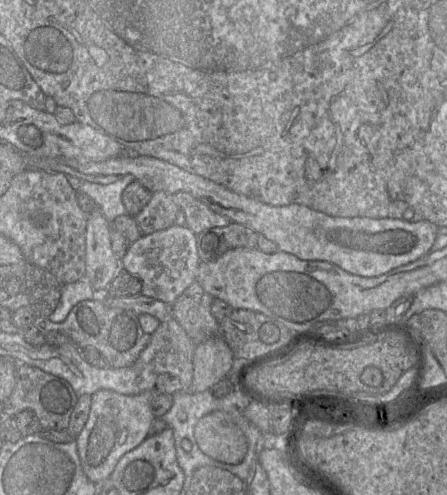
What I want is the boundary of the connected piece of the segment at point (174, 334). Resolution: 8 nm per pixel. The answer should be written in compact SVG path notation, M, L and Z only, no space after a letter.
M174 318L160 322L160 325L150 335L149 341L136 361L131 365L138 371L150 371L155 374L167 373L177 377L182 390L190 390L193 380L193 355L196 344Z

